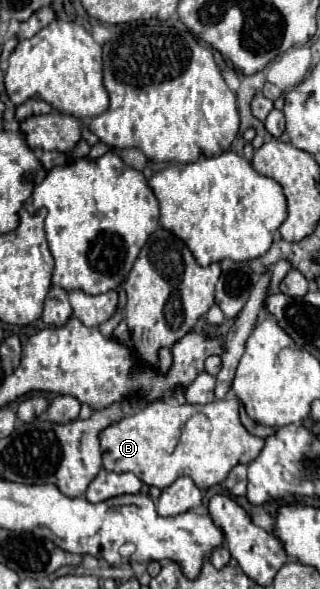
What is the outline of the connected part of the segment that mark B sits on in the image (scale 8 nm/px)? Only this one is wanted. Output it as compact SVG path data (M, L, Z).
M235 397L207 405L179 405L175 401L155 399L139 413L111 423L99 433L99 441L107 471L131 471L143 483L159 489L187 475L201 491L221 483L237 463L251 463L265 445L265 439L253 437L241 425L239 401Z

